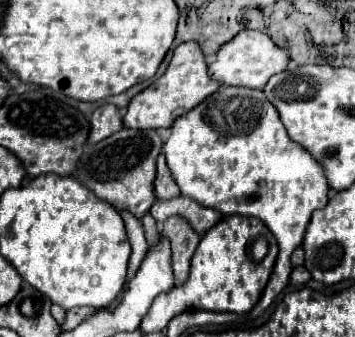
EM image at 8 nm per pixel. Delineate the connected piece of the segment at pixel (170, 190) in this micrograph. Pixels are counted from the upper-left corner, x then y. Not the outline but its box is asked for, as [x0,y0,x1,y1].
[155,153,179,199]

